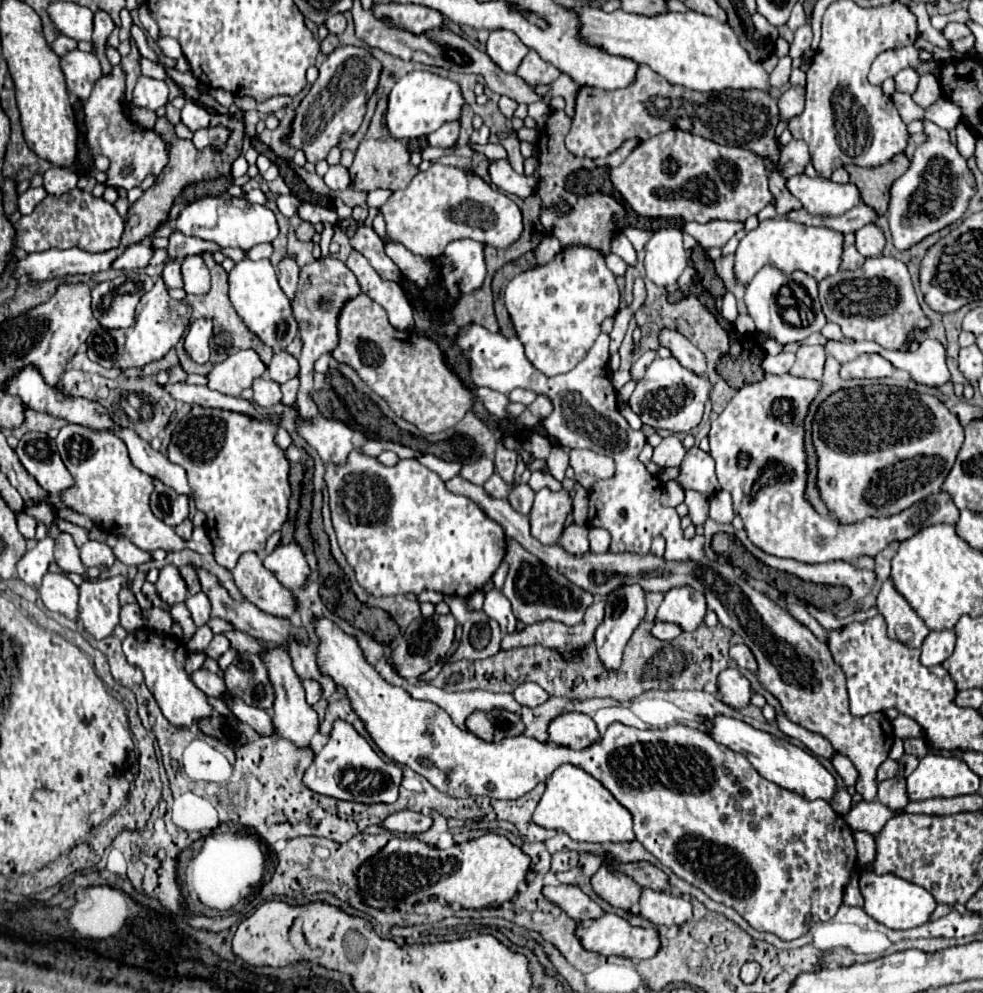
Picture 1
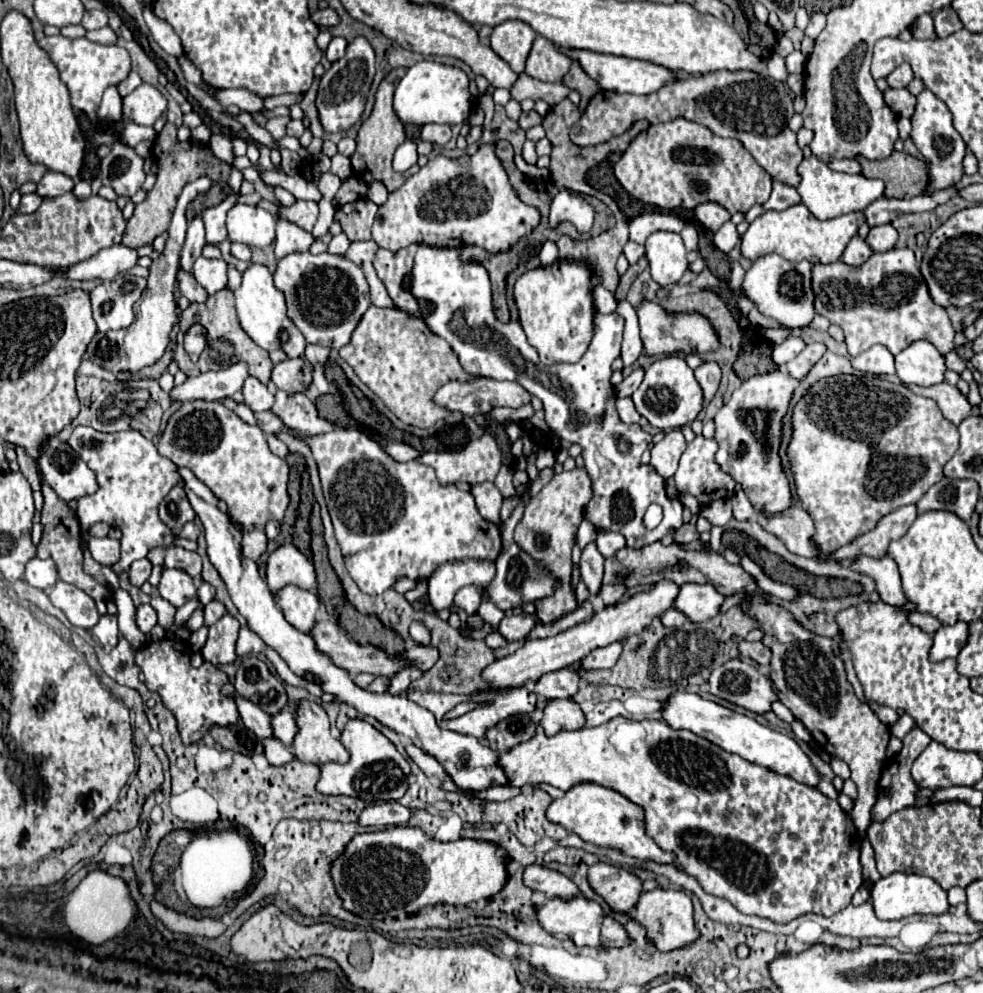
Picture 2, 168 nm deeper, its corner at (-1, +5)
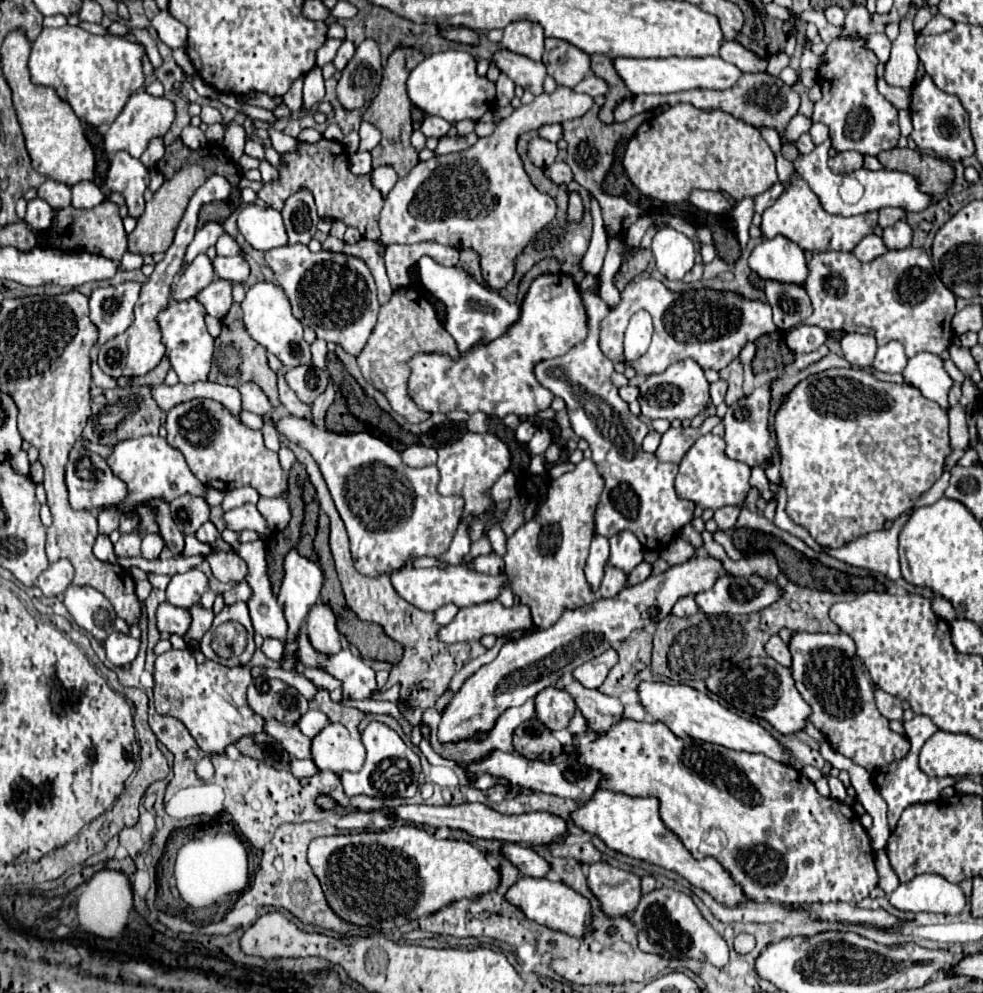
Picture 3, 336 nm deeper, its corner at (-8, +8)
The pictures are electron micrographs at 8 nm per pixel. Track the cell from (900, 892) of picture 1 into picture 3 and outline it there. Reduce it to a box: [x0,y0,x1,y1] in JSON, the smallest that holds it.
[887,874,967,914]

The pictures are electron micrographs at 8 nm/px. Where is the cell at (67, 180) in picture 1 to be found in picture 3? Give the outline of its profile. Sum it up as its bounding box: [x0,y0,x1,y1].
[39,180,71,208]

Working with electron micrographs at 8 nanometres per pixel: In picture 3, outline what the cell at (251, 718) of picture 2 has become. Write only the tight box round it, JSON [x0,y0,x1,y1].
[265,720,311,758]

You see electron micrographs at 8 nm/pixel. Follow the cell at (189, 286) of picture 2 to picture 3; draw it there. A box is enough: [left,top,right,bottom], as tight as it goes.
[197,280,231,318]

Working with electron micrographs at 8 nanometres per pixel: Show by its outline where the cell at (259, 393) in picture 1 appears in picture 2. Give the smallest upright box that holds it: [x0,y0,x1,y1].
[242,377,274,411]

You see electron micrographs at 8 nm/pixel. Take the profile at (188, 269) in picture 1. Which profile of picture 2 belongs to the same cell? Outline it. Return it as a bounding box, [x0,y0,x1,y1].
[194,257,228,293]

